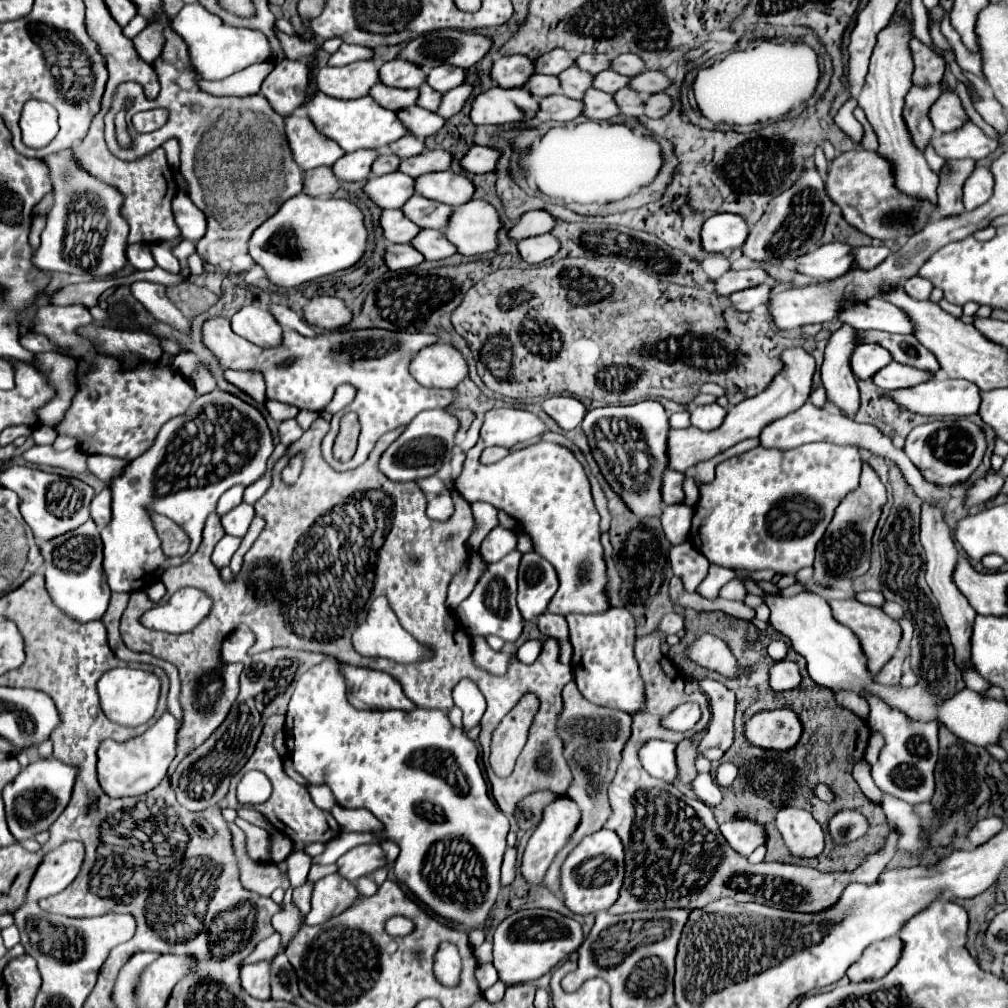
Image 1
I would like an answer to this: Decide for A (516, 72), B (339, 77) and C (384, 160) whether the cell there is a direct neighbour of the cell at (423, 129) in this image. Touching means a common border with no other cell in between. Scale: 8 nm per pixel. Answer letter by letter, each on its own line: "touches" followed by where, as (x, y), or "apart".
A: apart
B: apart
C: apart

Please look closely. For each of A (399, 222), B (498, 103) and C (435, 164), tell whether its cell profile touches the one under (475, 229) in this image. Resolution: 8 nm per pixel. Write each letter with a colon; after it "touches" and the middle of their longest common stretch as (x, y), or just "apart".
A: apart
B: apart
C: apart

